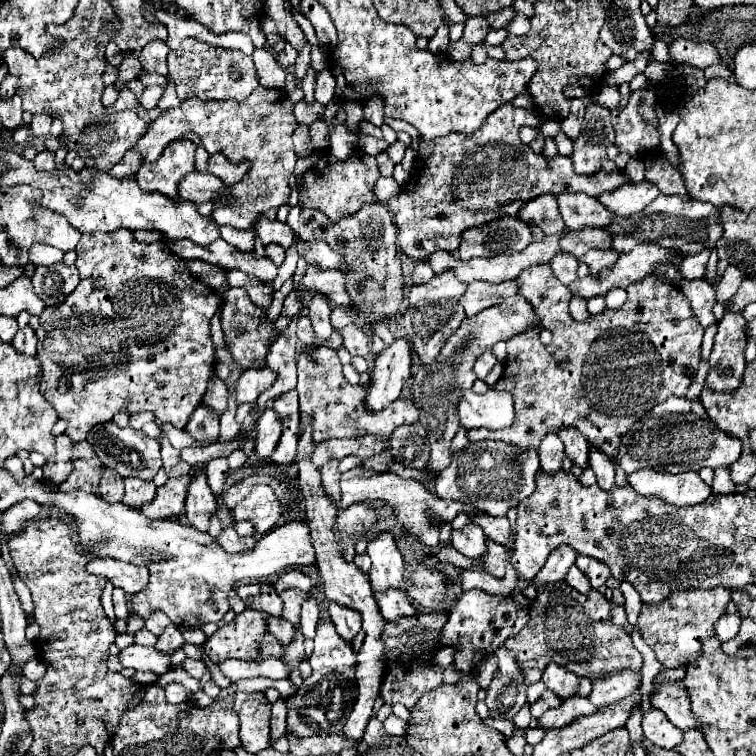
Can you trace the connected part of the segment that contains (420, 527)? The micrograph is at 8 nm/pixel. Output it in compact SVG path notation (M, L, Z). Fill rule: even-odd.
M355 467L355 469L341 475L341 499L337 503L341 509L345 509L357 501L379 501L379 499L383 499L385 503L389 503L397 511L399 521L405 523L409 535L413 535L415 539L423 541L429 547L439 545L439 527L427 517L427 513L425 513L427 509L437 513L441 517L441 521L445 521L445 523L451 523L459 511L467 511L469 517L475 513L475 509L471 509L465 503L439 499L435 493L425 489L423 483L419 483L415 479L401 479L399 475L393 475L393 473L379 473L379 471L363 469L363 467Z

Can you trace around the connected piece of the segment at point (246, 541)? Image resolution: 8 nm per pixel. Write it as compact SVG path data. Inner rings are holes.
M225 529L221 535L215 539L225 551L229 553L241 553L241 551L251 551L257 545L257 537L239 537L235 529Z

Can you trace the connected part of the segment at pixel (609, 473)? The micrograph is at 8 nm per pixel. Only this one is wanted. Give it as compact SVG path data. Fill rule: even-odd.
M593 445L589 447L589 467L595 471L597 475L597 485L599 487L613 487L613 477L615 477L615 463L605 455L601 453L599 449L595 449Z

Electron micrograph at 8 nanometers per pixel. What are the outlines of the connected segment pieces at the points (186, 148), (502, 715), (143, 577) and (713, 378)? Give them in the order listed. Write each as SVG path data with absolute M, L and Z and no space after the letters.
M175 139L163 149L157 161L141 165L137 173L137 183L145 191L159 191L171 199L179 199L177 183L193 169L195 169L195 145L187 139Z
M501 647L501 651L497 651L495 655L499 657L499 669L495 671L491 685L487 687L485 705L493 719L511 721L527 701L527 687L513 653Z
M93 559L87 563L87 571L97 577L109 579L113 587L119 587L129 595L143 591L149 581L147 567L137 567L117 559Z
M725 311L719 321L715 345L711 351L711 373L707 387L717 391L733 391L743 379L745 371L745 319L741 311Z

